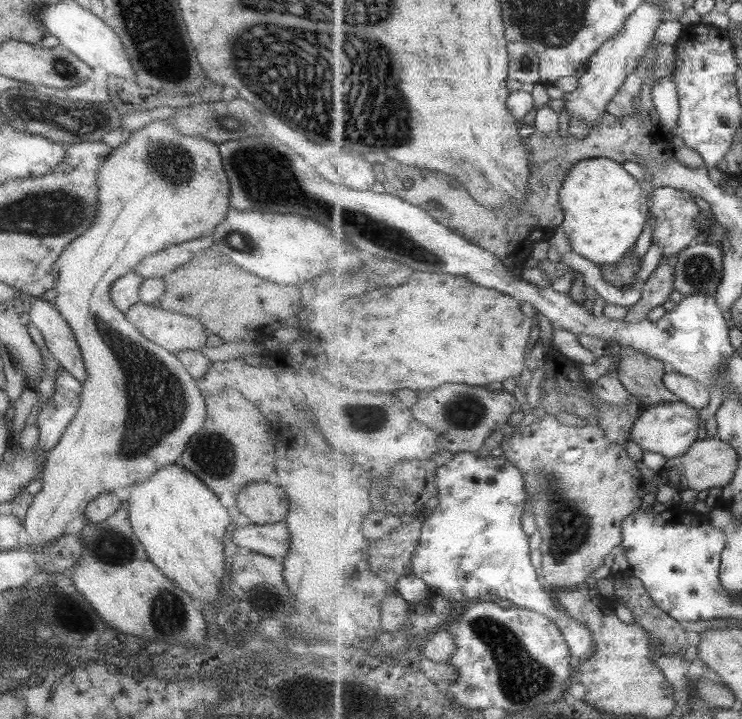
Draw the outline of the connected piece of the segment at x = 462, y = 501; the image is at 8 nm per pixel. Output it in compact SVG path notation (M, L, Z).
M484 452L456 453L448 463L445 463L438 468L436 484L438 488L437 497L439 498L439 504L433 509L432 513L424 519L422 535L412 558L414 574L425 580L430 588L439 588L439 592L441 592L445 598L457 601L465 600L466 598L470 603L477 600L487 601L493 596L493 599L503 598L514 603L517 607L523 607L525 609L537 611L539 614L544 614L549 620L554 621L554 623L561 628L561 632L563 632L564 637L568 641L571 654L574 656L575 660L587 660L587 658L591 658L593 652L595 652L595 639L593 639L593 633L589 631L587 625L575 620L575 618L571 617L571 615L563 610L561 606L558 606L550 588L544 583L541 575L537 572L536 566L533 565L531 558L531 544L529 542L530 538L529 535L527 535L527 531L523 529L523 514L525 514L525 506L527 506L527 496L529 496L529 493L527 493L527 489L525 489L526 483L523 473L517 468L517 465L513 465L513 463L503 454L499 457L493 457Z

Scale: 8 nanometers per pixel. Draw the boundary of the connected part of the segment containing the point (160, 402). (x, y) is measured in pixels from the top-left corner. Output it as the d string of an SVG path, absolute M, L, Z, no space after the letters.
M165 119L149 122L149 124L145 124L143 128L131 131L129 138L127 138L123 144L113 149L113 152L109 152L109 156L99 164L95 178L98 192L98 212L94 218L93 225L89 226L89 229L84 234L81 234L80 237L63 248L60 256L55 260L51 268L53 289L55 289L56 292L56 297L52 304L57 311L59 311L63 320L69 325L74 335L76 344L79 346L81 352L81 360L83 360L85 372L87 372L87 379L85 379L81 385L79 408L77 412L73 415L73 419L69 421L67 427L65 427L65 431L63 431L63 434L59 437L57 444L46 452L45 466L42 468L42 474L39 479L39 482L42 483L41 489L37 494L32 495L31 504L27 507L22 522L23 536L20 545L27 545L27 547L49 545L49 543L53 543L55 539L63 536L69 521L79 516L79 514L83 514L85 505L87 505L89 501L92 501L93 498L97 497L97 495L103 492L113 492L113 490L118 487L129 488L129 486L135 483L145 482L153 471L173 464L181 456L183 450L185 450L189 438L203 426L203 420L205 420L206 416L204 396L199 392L195 384L195 379L189 376L189 373L185 370L185 367L174 353L146 340L139 334L131 322L127 320L125 314L119 312L119 310L113 306L113 302L111 302L111 298L109 298L109 287L111 287L111 283L117 280L117 278L132 271L132 268L139 263L139 260L148 256L148 254L153 254L155 251L159 251L163 249L163 247L171 244L187 242L193 238L210 235L217 227L217 224L220 224L224 220L227 212L230 210L228 204L230 192L227 178L225 178L225 174L223 174L222 160L218 151L218 145L201 136L185 136L185 134L179 134L179 132L173 130L173 126L171 126L169 122L166 122Z

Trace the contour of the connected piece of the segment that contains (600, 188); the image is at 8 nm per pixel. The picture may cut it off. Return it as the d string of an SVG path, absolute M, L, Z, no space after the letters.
M601 157L579 161L565 176L560 190L560 202L565 210L561 229L572 241L572 250L599 266L622 262L650 218L646 193L645 185L613 159Z

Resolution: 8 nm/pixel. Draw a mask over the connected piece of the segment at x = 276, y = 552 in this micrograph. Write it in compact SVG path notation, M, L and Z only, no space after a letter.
M284 522L251 524L236 528L231 536L238 550L263 554L275 558L285 556L289 550L289 533Z

